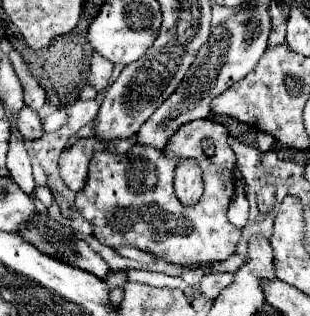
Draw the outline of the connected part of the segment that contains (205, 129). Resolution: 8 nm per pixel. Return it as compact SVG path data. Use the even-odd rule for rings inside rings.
M210 119L190 121L174 133L174 137L168 143L168 149L162 153L152 147L144 147L144 145L134 145L126 155L96 153L90 161L86 185L82 191L76 193L74 207L90 221L90 225L94 229L94 237L102 245L118 247L118 245L130 243L140 251L156 255L158 259L164 259L164 261L180 265L180 267L190 267L190 269L210 265L210 263L228 259L236 251L236 243L242 233L226 217L228 203L234 195L234 165L236 165L236 155L228 145L226 127L222 127L220 123L214 123ZM186 157L194 157L200 163L200 167L204 171L204 181L206 181L202 199L190 207L184 207L174 193L174 169L176 169L178 161L182 161Z

